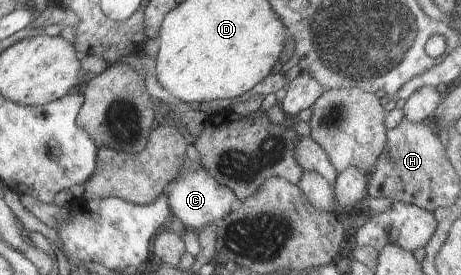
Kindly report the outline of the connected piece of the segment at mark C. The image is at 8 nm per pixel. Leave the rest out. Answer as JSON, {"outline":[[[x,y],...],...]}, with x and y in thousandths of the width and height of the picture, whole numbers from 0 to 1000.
{"outline":[[[421,524],[406,527],[401,556],[399,615],[393,615],[388,640],[364,669],[358,713],[380,796],[388,793],[401,822],[436,840],[445,822],[464,815],[471,796],[497,778],[512,713],[499,684],[475,673],[438,600],[436,564]]]}

